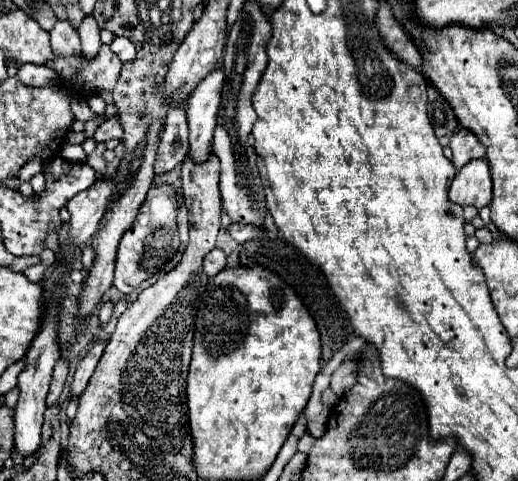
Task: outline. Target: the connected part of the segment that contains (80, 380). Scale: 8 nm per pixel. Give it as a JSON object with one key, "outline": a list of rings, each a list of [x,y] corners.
{"outline":[[[99,341],[95,343],[95,347],[79,361],[77,365],[77,371],[73,375],[73,381],[71,381],[71,399],[79,399],[91,379],[91,373],[95,369],[95,365],[99,363],[101,355],[103,355],[103,349],[105,349],[105,341]]]}

